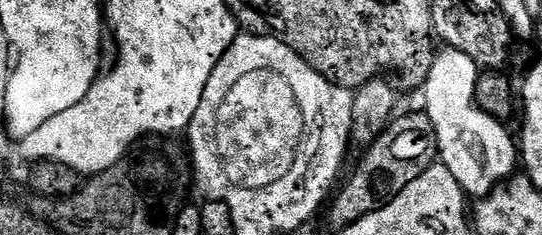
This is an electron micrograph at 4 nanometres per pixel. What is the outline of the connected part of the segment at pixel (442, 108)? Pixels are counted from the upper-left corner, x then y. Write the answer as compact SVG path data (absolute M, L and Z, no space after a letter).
M445 46L442 49L442 52L440 49L436 53L429 76L423 85L423 93L425 92L423 111L433 123L433 129L437 135L440 163L445 164L447 170L451 170L451 174L455 174L455 182L459 182L463 191L470 197L484 198L494 188L514 175L516 168L513 167L518 167L519 164L519 148L515 143L514 134L512 136L505 129L506 125L495 117L489 116L477 105L476 84L479 75L477 63L471 58L467 58L467 54L463 54L455 48Z

